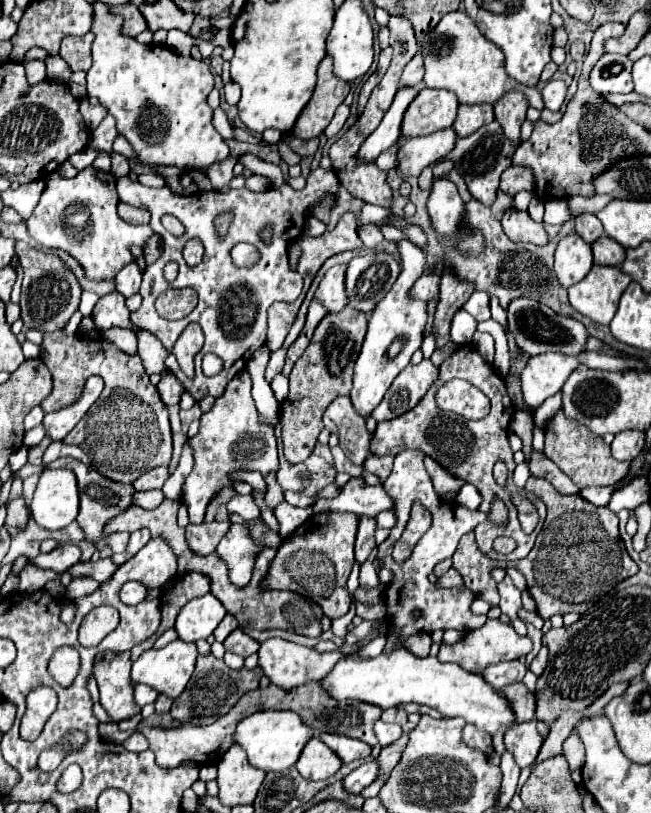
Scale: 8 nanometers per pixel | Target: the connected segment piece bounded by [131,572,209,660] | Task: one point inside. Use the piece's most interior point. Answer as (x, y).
(185, 587)

